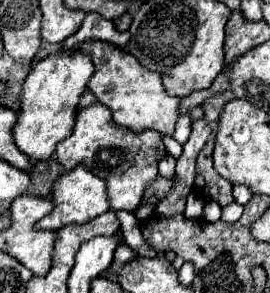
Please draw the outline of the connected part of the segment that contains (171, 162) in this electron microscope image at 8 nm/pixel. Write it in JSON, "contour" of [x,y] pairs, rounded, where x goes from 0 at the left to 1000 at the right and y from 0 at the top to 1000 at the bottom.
{"contour":[[[611,532],[596,553],[589,553],[589,601],[604,608],[641,608],[648,601],[648,539],[641,532]]]}

